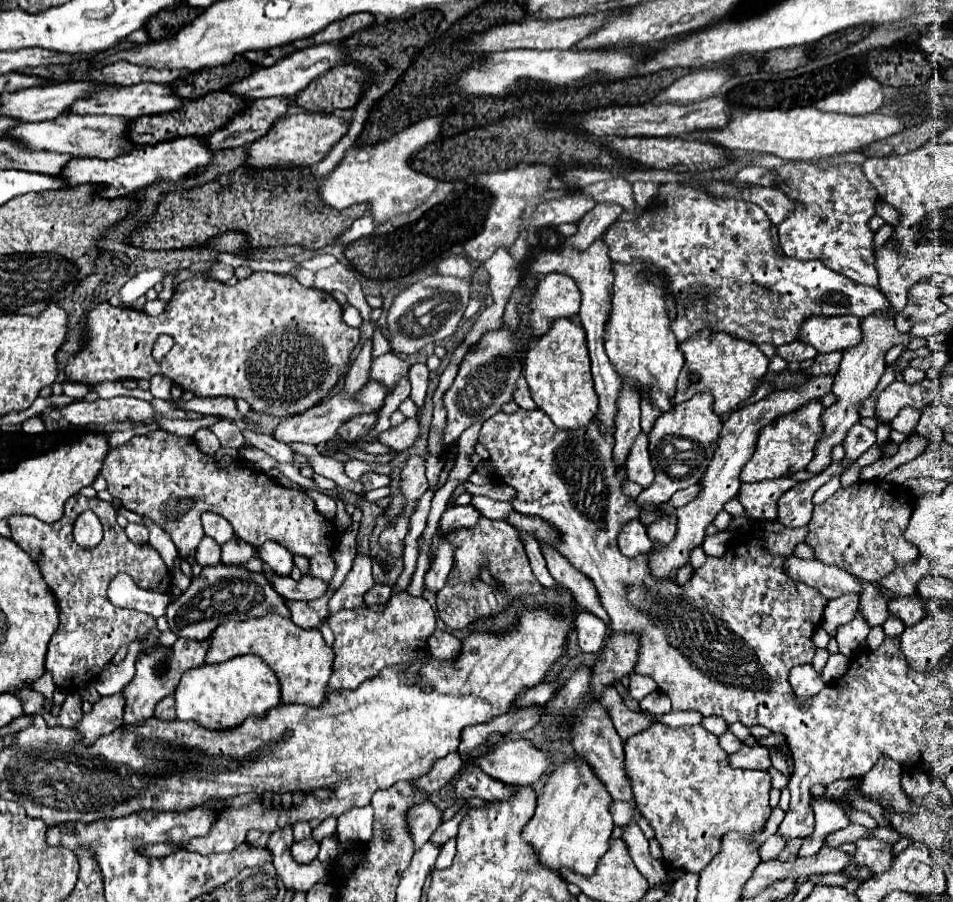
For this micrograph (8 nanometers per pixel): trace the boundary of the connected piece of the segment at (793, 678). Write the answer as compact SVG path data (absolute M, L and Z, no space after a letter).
M811 663L791 669L789 683L791 683L797 697L813 697L825 687L821 675L815 671L815 667Z

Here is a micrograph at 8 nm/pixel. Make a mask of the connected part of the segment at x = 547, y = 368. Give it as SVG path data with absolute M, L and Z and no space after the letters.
M557 319L553 327L527 351L525 379L537 407L545 411L557 427L581 429L595 421L599 397L593 387L587 337L581 325L573 323L571 319Z

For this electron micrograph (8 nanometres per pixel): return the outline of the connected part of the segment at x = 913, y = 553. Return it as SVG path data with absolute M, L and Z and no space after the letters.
M857 481L849 489L839 489L833 497L813 509L805 541L813 547L819 561L837 565L875 583L893 573L895 567L907 565L919 557L919 549L903 537L911 511L913 495L909 489L887 481Z

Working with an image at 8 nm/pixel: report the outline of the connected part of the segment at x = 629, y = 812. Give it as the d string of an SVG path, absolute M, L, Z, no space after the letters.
M613 801L611 803L611 813L613 813L613 821L619 827L623 827L633 817L633 805L631 803L623 803L623 801Z

